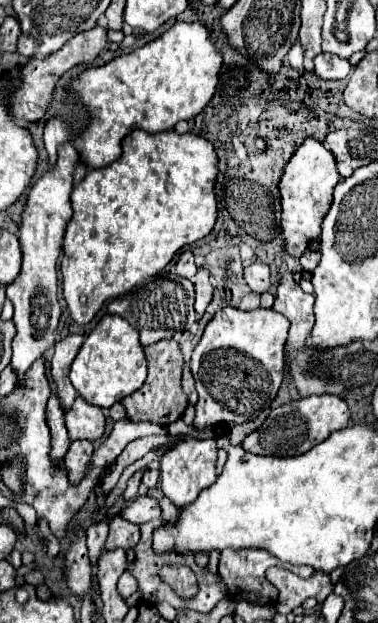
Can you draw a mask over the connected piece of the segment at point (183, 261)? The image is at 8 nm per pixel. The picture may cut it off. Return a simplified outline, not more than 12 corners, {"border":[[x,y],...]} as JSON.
{"border":[[184,250],[176,262],[176,274],[192,278],[198,272],[194,256]]}

